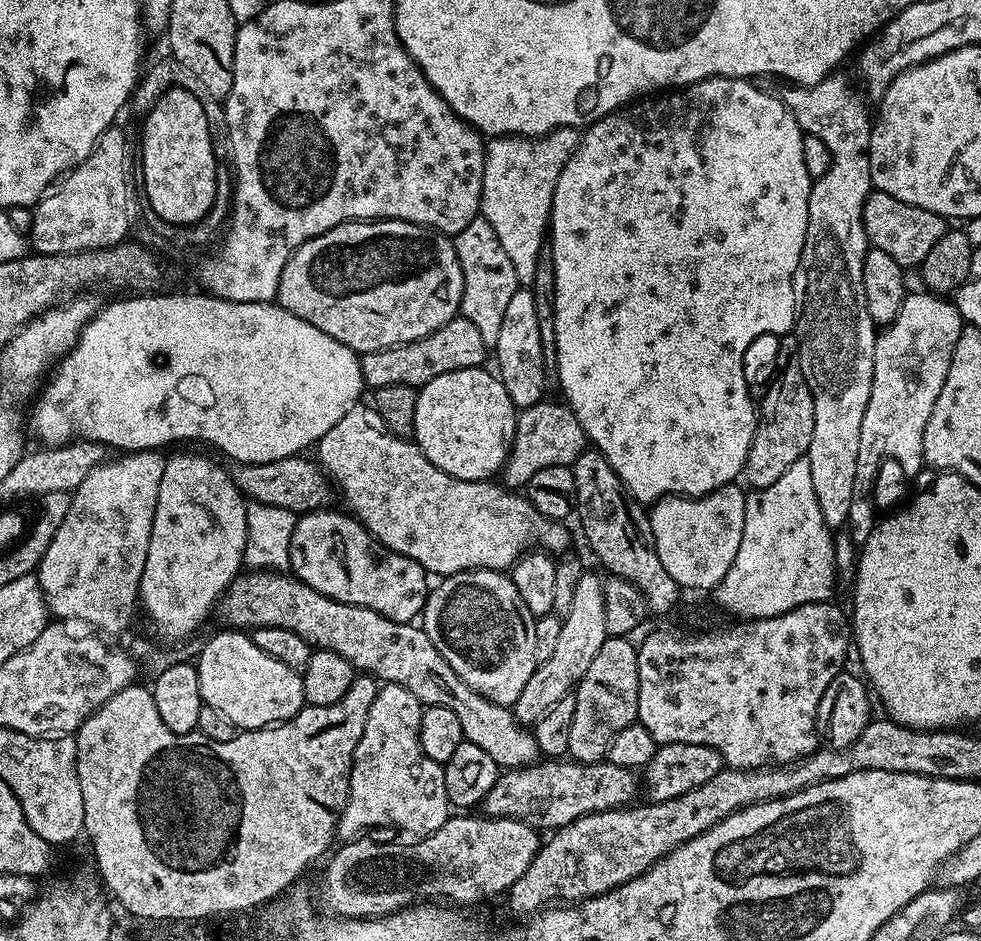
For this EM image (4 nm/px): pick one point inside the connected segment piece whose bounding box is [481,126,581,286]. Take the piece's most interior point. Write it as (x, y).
(520, 173)

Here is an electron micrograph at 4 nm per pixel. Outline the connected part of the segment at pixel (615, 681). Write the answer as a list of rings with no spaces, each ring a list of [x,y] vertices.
[[[609,636],[602,642],[602,650],[594,654],[590,670],[575,685],[574,722],[570,726],[568,756],[580,765],[598,764],[605,759],[608,746],[618,730],[637,723],[638,710],[638,651],[631,639]]]

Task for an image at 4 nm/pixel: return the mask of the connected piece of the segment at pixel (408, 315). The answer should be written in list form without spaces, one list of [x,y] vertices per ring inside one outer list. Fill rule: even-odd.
[[[408,220],[349,222],[305,242],[280,271],[276,300],[281,308],[318,326],[357,354],[409,344],[457,319],[463,274],[453,241],[445,233]]]

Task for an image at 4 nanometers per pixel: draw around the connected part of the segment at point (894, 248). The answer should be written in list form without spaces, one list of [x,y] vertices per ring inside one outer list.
[[[873,191],[864,204],[864,230],[873,245],[886,252],[900,267],[908,270],[919,267],[926,254],[947,235],[947,219],[930,210],[922,210],[922,206],[910,206],[898,198],[885,192]]]

